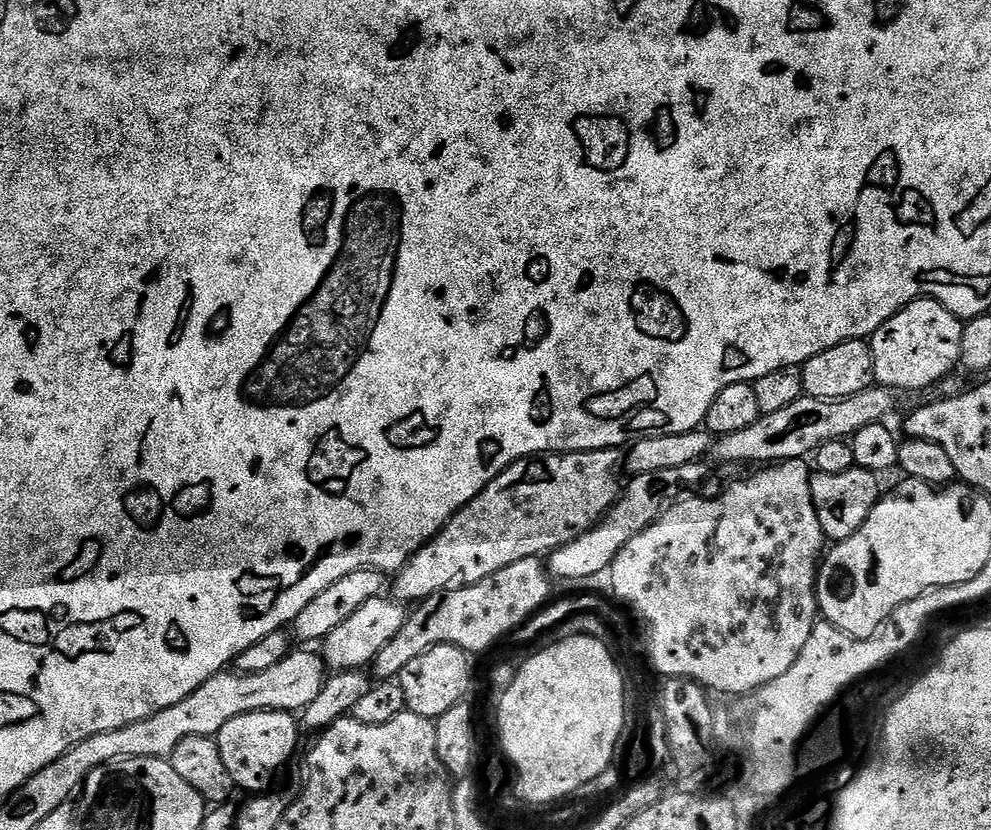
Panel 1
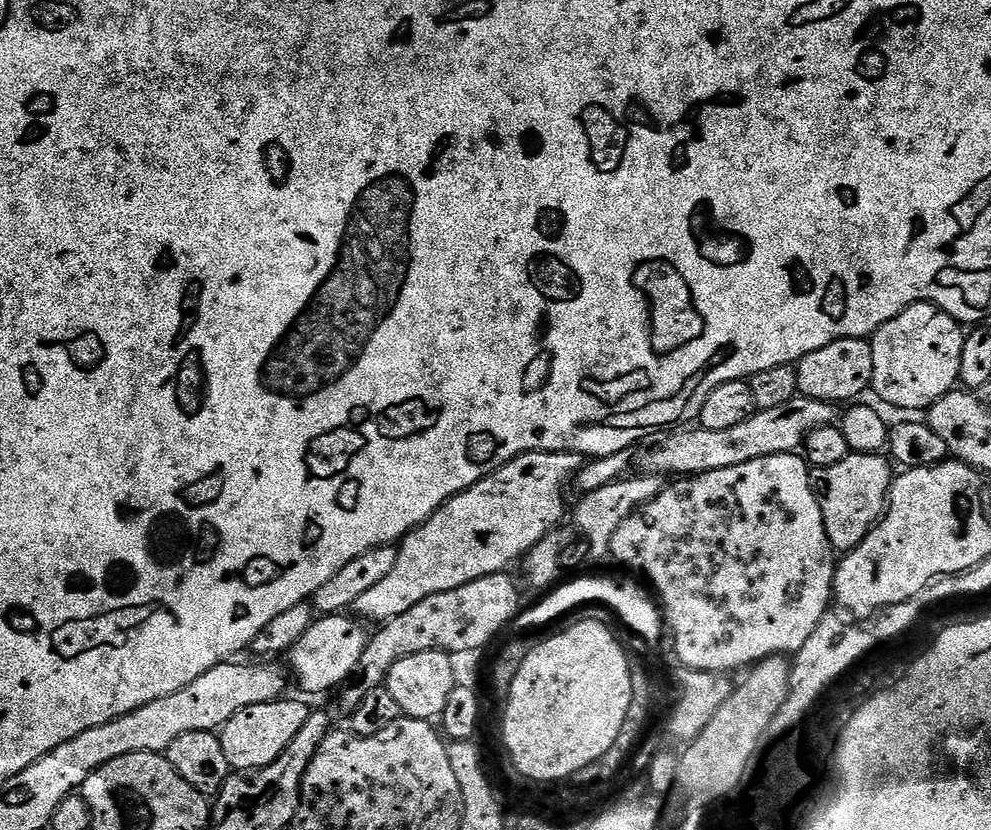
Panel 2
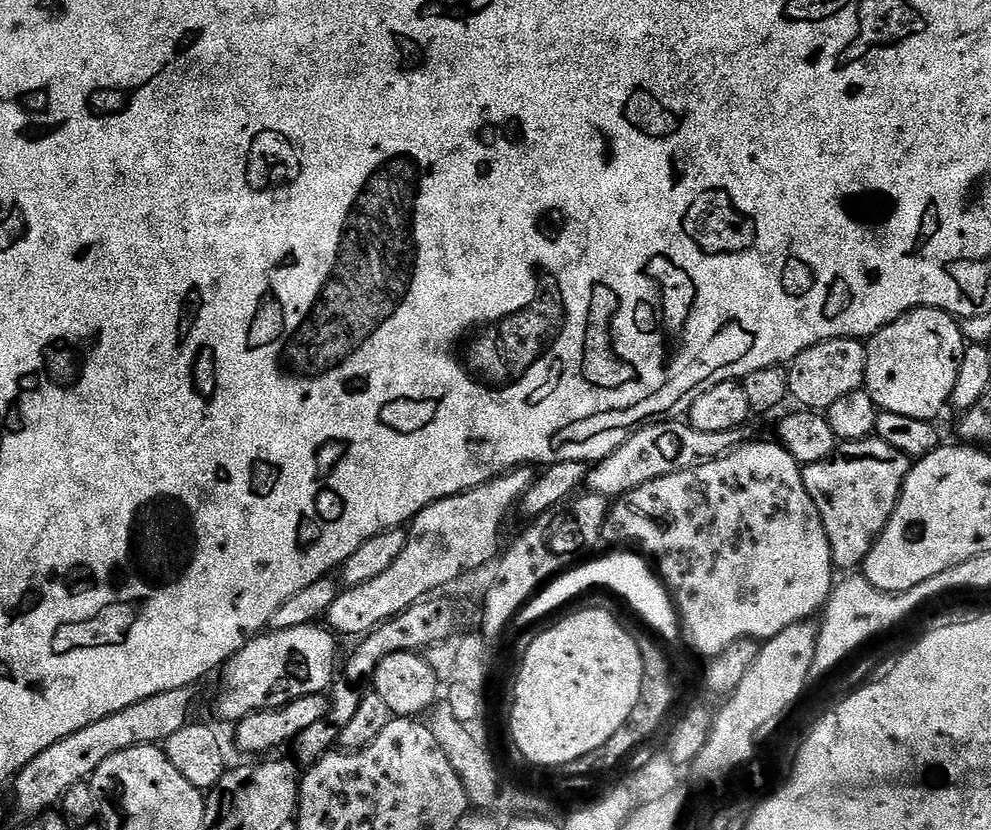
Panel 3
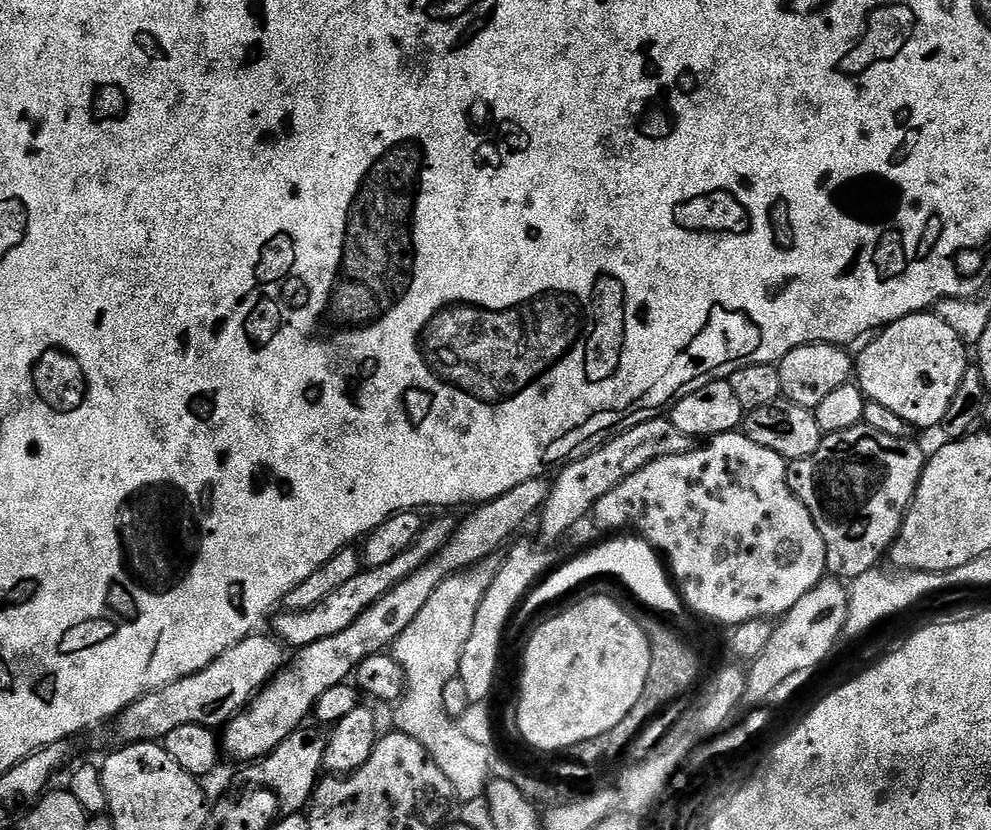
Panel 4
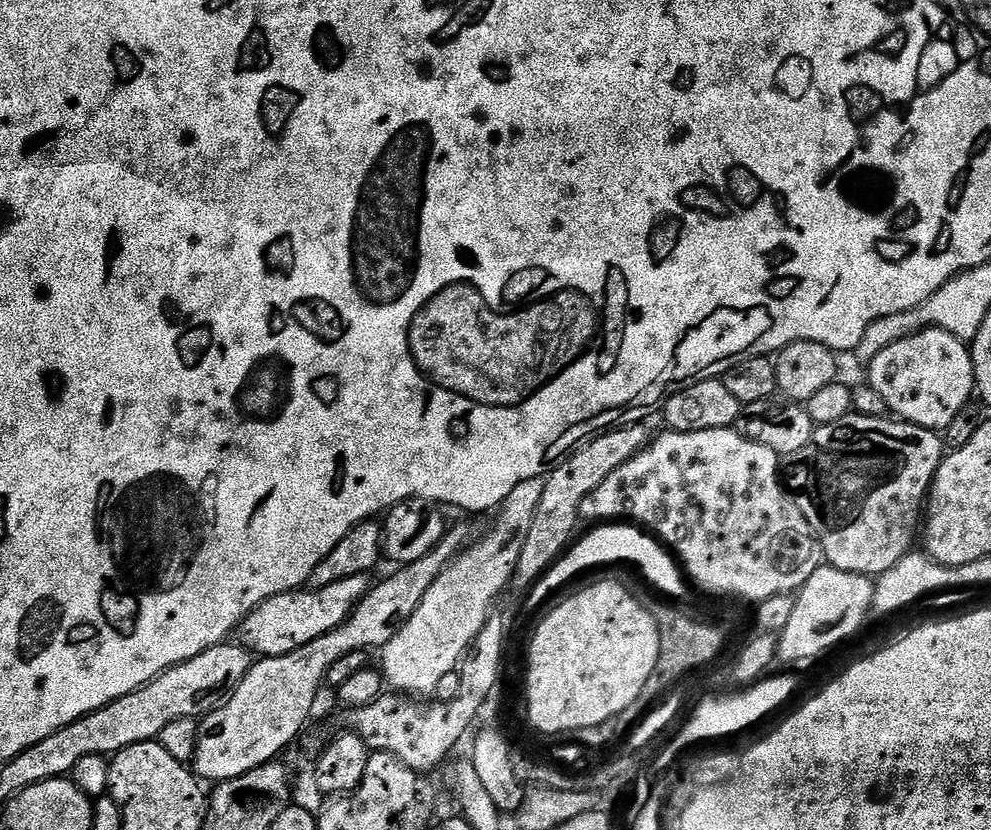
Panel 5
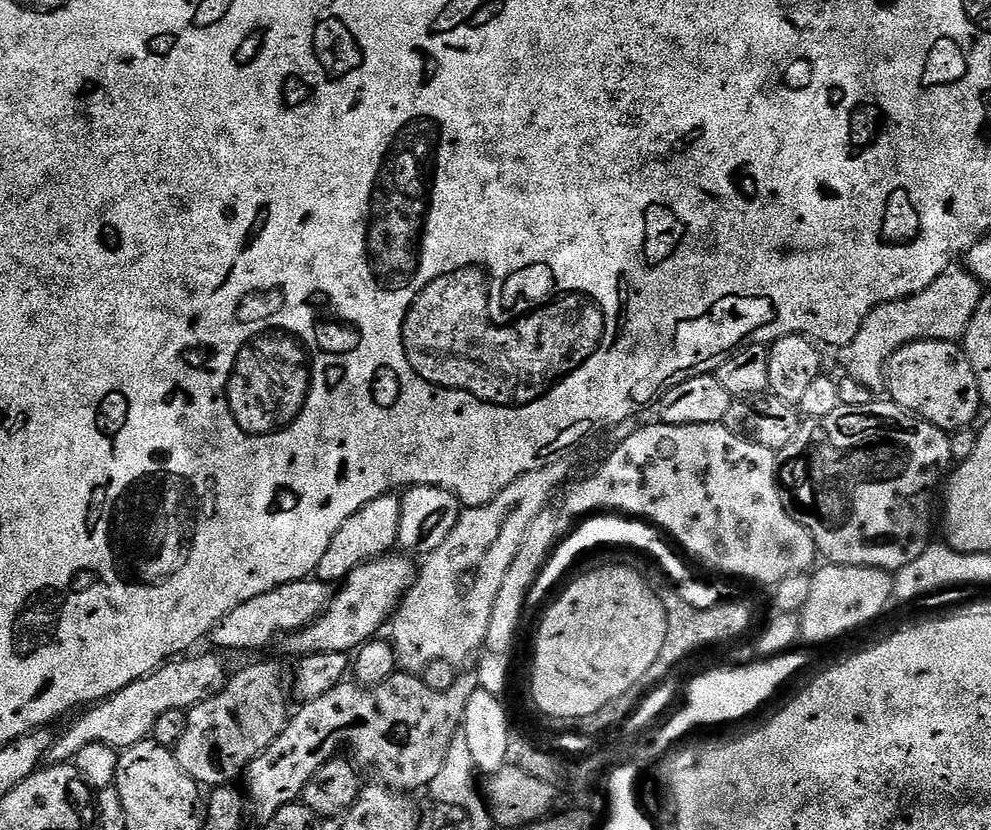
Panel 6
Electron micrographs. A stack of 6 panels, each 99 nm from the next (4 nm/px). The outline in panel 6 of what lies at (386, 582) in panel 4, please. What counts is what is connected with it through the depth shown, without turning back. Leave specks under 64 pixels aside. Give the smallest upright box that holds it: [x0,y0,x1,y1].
[210,578,333,652]

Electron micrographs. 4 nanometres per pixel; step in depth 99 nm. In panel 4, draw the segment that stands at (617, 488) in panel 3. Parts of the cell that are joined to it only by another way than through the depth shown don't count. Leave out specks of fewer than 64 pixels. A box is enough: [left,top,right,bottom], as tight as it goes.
[538,418,693,539]

